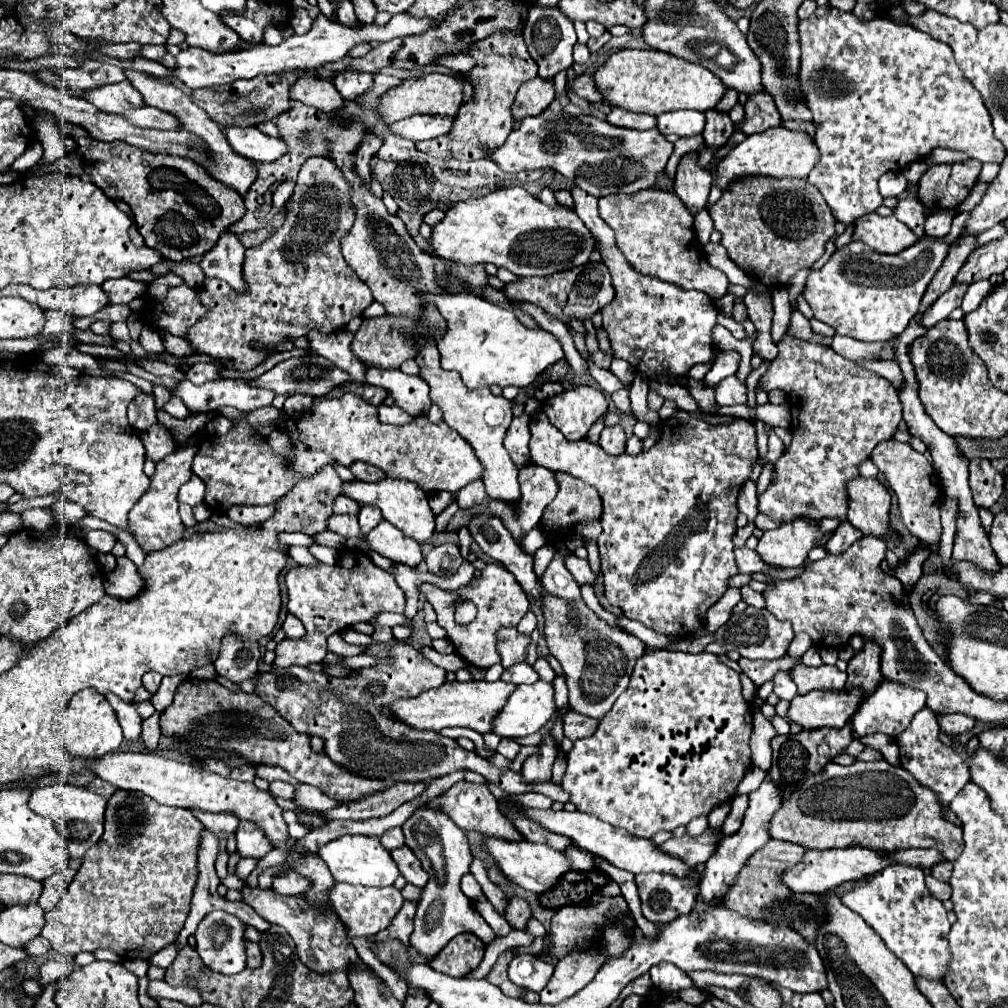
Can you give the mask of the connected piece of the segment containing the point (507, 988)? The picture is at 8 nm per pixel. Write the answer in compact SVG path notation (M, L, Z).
M504 951L504 953L498 957L496 965L492 967L492 971L488 973L486 979L492 981L494 985L498 985L506 995L510 995L510 997L520 997L520 995L524 993L524 989L518 987L518 985L514 985L514 983L508 979L508 973L506 973L510 959L512 959L512 955L510 955L508 951Z

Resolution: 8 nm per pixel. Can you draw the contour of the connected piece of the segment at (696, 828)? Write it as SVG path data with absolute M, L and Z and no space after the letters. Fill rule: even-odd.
M698 817L698 819L690 821L690 825L686 827L686 833L688 833L690 837L700 837L706 829L708 829L708 819L706 819L706 817Z

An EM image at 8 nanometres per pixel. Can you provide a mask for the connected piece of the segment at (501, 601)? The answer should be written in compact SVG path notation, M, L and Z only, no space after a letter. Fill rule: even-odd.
M498 561L486 563L482 569L482 577L478 581L472 581L468 587L460 587L458 591L450 593L450 591L444 591L432 583L418 585L418 591L424 593L424 597L436 609L438 625L446 629L448 639L456 647L456 653L460 655L460 651L462 651L462 659L468 661L470 665L480 667L480 669L488 669L494 663L500 663L500 655L496 651L496 639L494 639L496 629L502 625L518 625L520 619L530 609L530 601L528 601L526 593L520 589L518 581L514 581L514 575L510 575L510 571L506 567L502 567ZM458 599L472 601L478 607L478 615L470 625L456 625L454 623L454 603Z

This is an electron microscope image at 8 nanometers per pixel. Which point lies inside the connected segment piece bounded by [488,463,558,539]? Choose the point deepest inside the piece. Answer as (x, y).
(538, 486)

